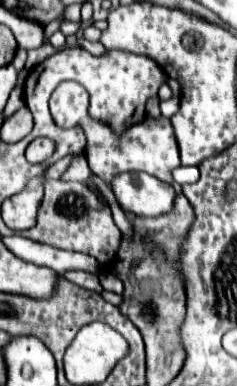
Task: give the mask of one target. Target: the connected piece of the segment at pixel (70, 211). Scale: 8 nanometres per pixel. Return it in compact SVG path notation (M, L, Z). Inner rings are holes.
M44 181L44 211L38 211L36 227L22 231L22 237L28 237L38 243L52 245L56 249L80 251L96 257L102 267L116 259L118 243L120 243L120 229L116 227L110 207L98 203L96 195L86 187L86 183L76 181Z

